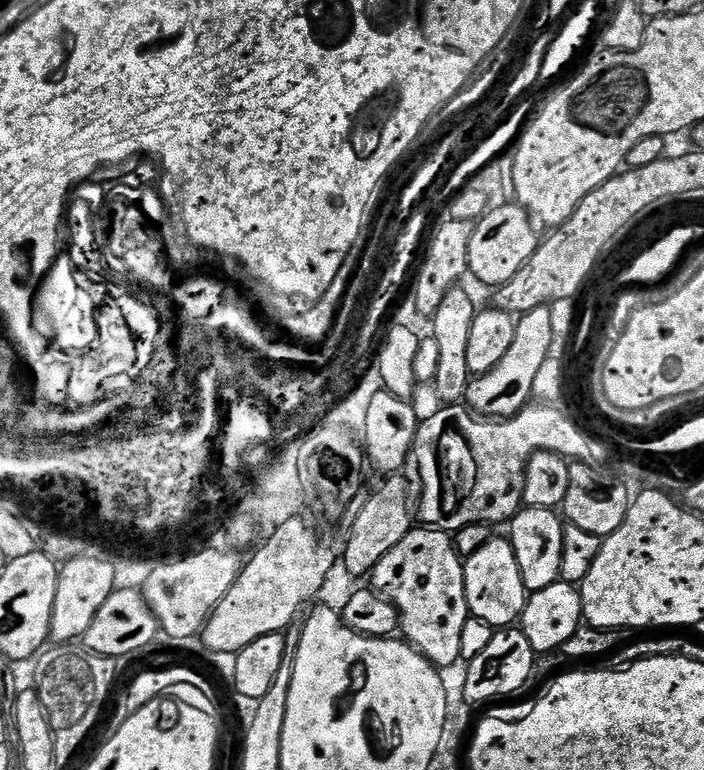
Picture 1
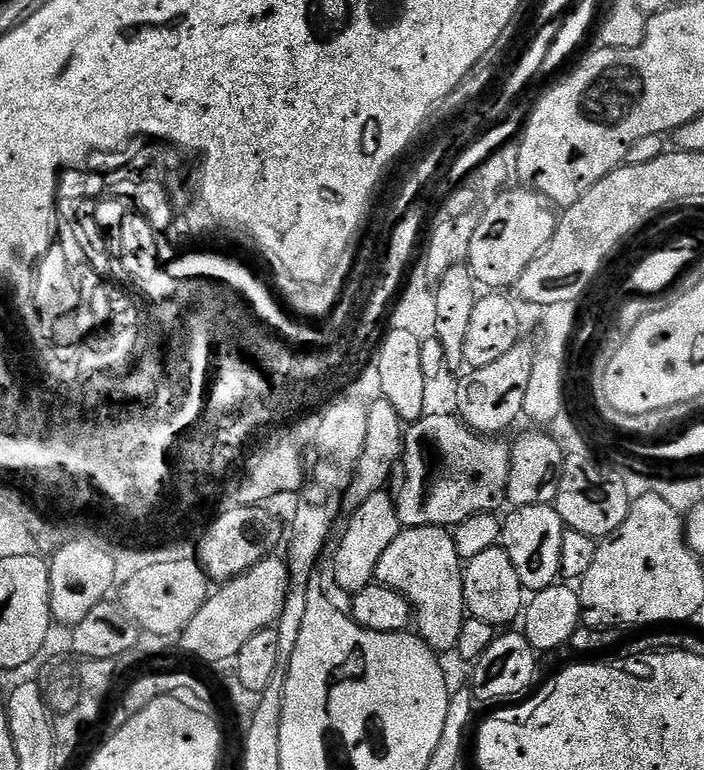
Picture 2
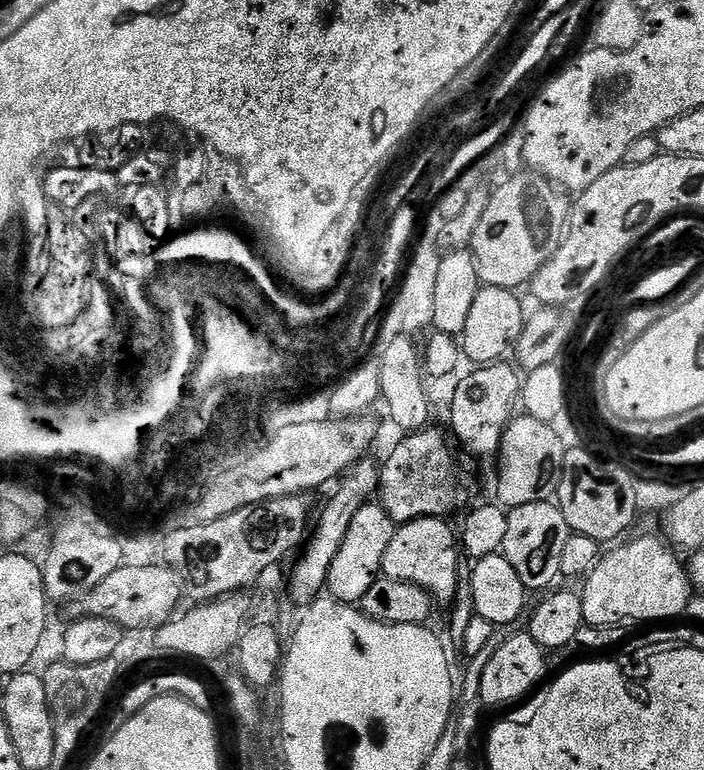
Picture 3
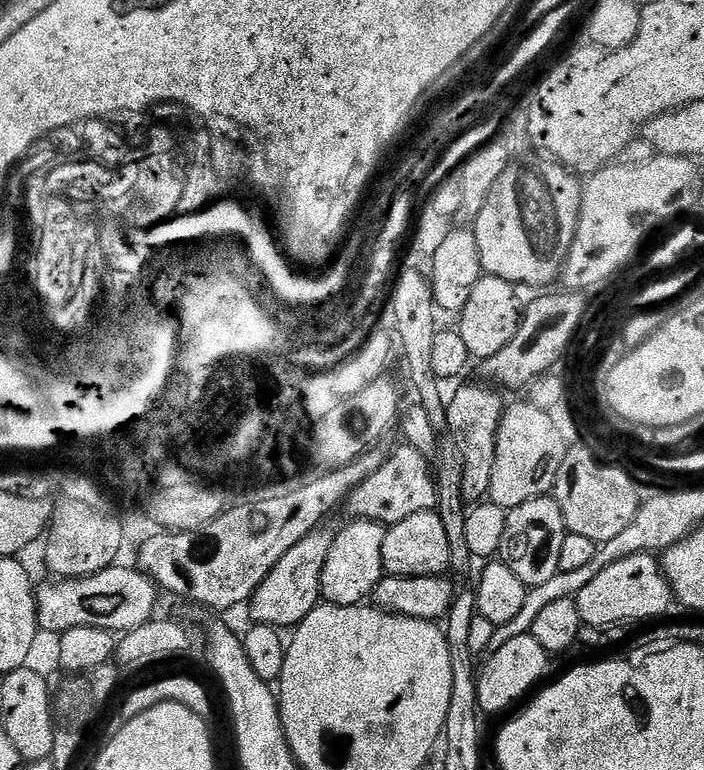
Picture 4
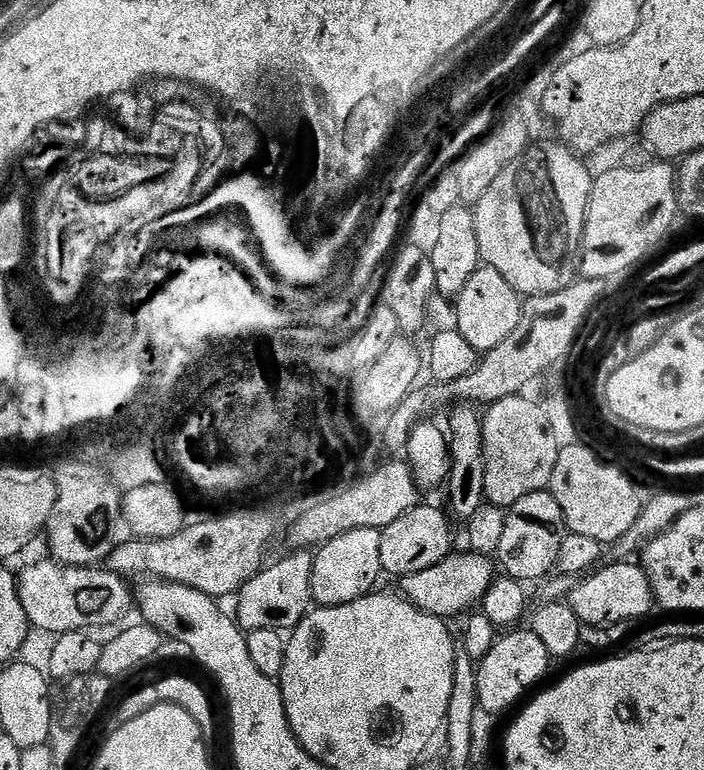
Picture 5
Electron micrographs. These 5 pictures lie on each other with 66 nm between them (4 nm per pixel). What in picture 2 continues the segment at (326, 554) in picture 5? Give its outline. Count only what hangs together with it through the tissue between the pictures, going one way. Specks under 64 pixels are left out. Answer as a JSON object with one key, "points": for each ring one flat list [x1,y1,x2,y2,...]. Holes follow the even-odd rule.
{"points":[[381,490,370,494,370,498,366,498,366,502,362,502,362,506,347,517,348,529,336,548,336,561,332,564,332,576,337,586,347,594,354,594,376,580,376,567,382,554,386,554,390,542,394,542,402,530,395,499,386,493]]}

